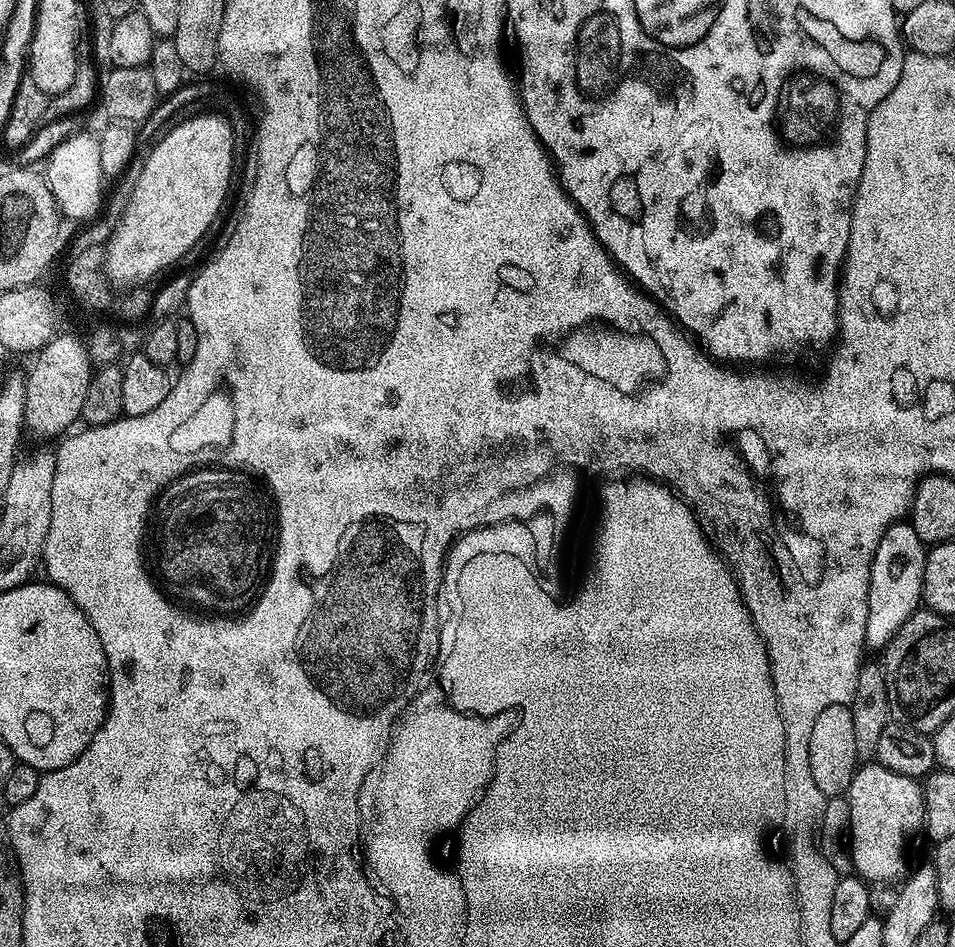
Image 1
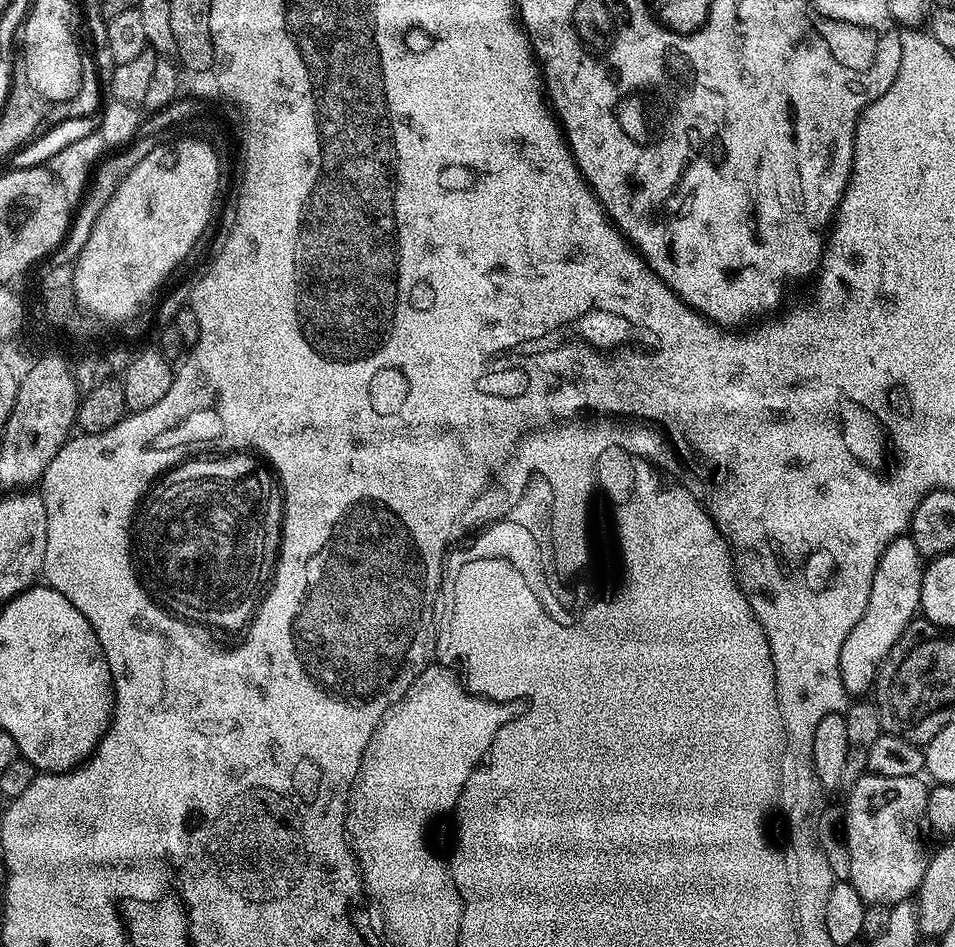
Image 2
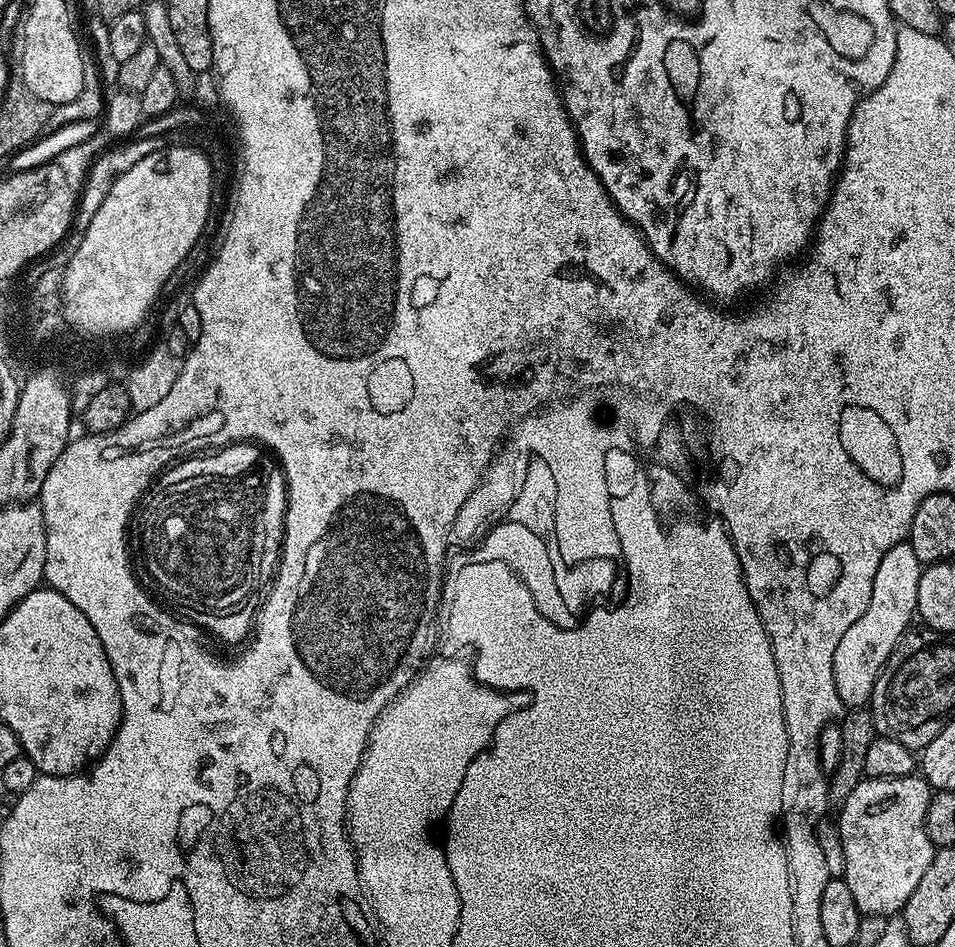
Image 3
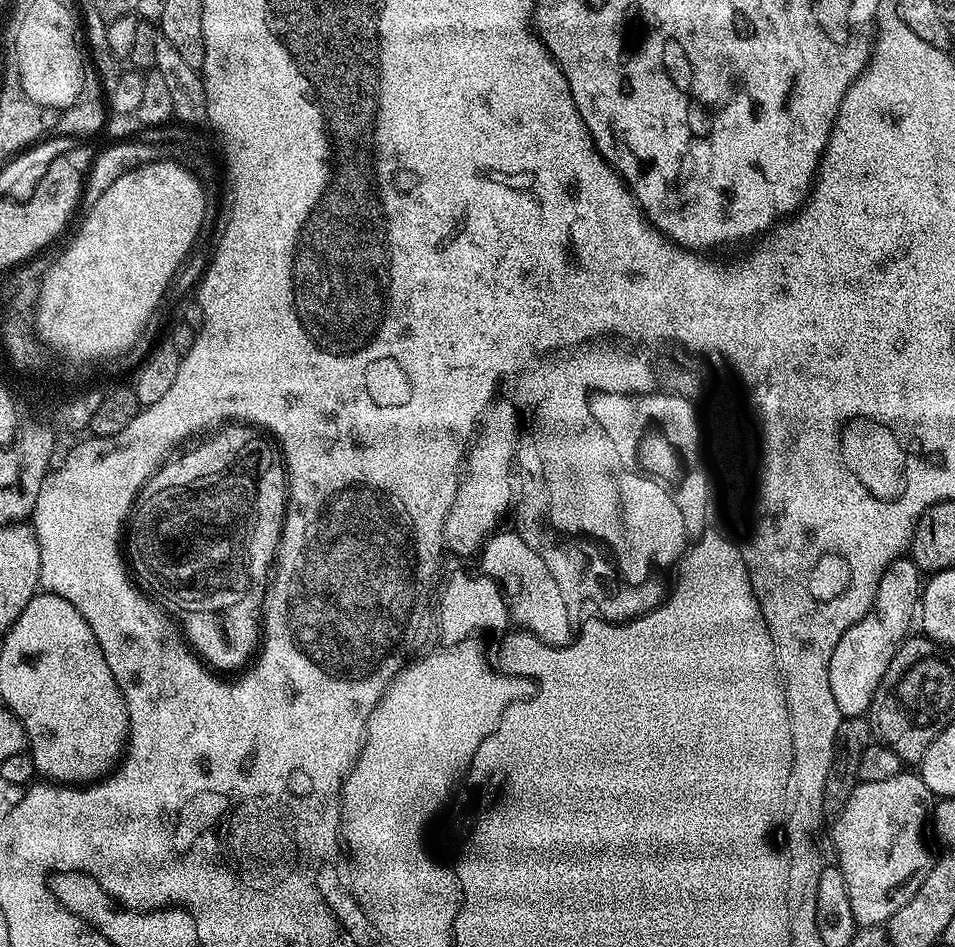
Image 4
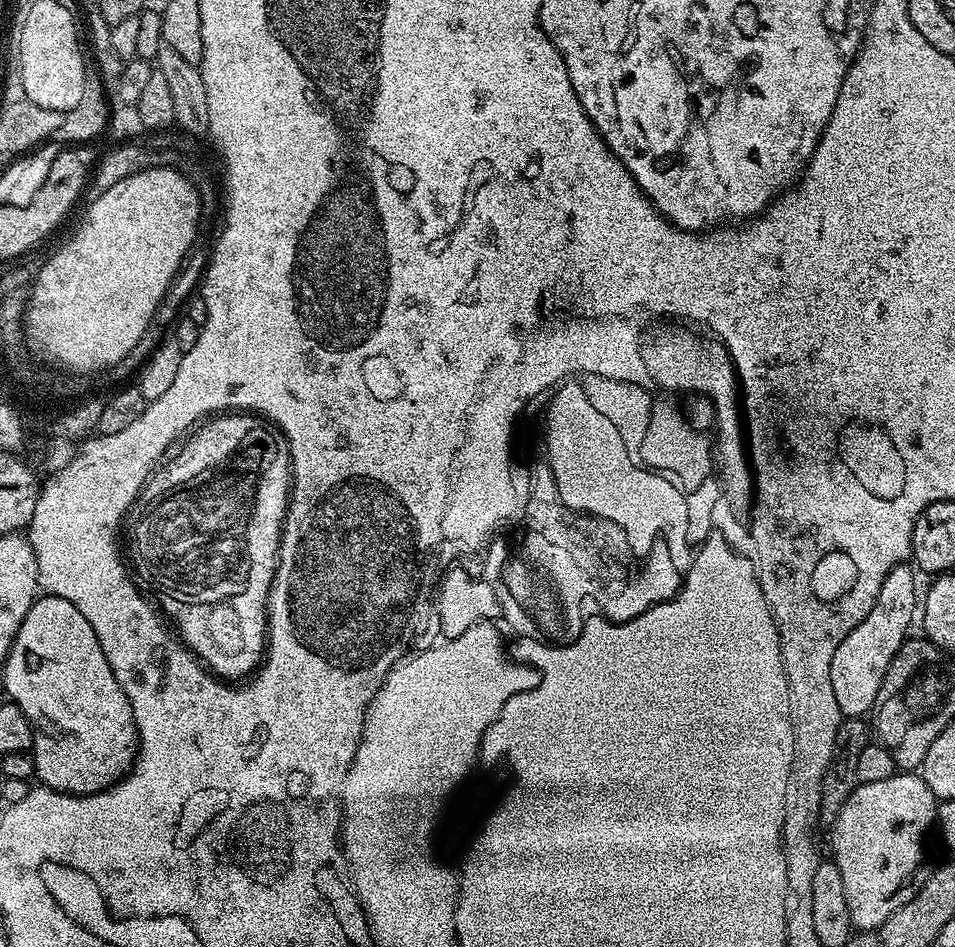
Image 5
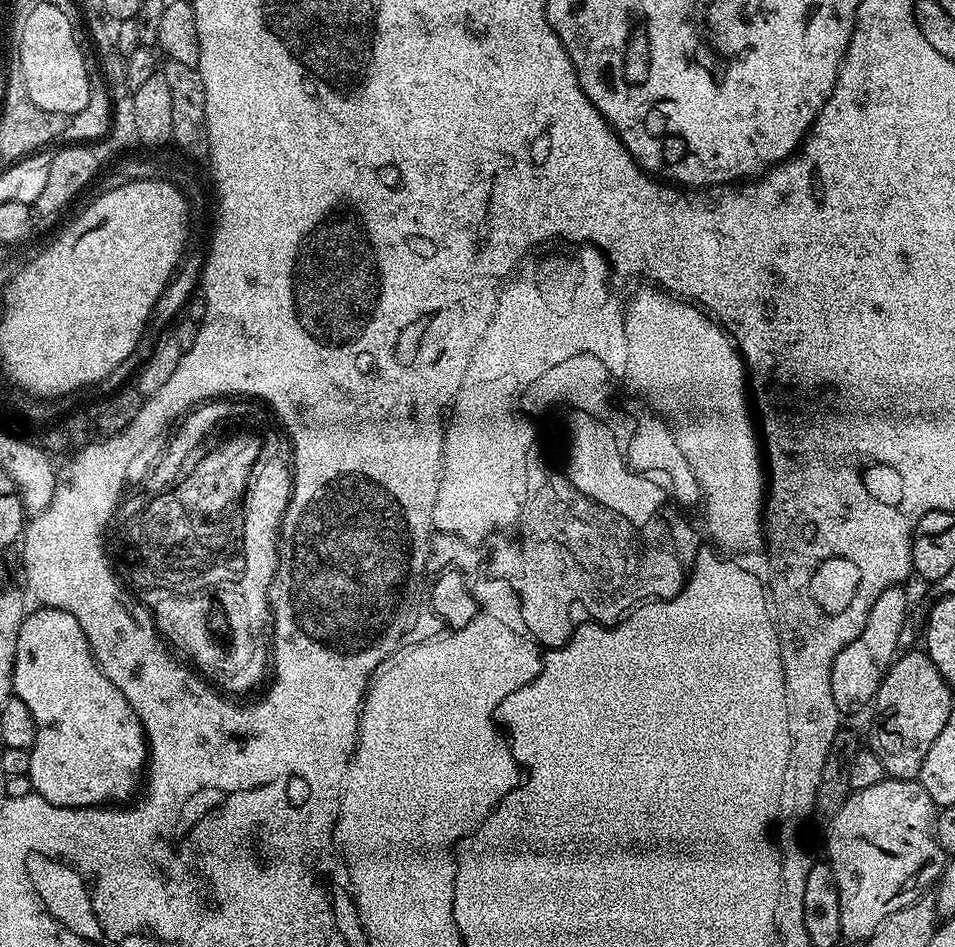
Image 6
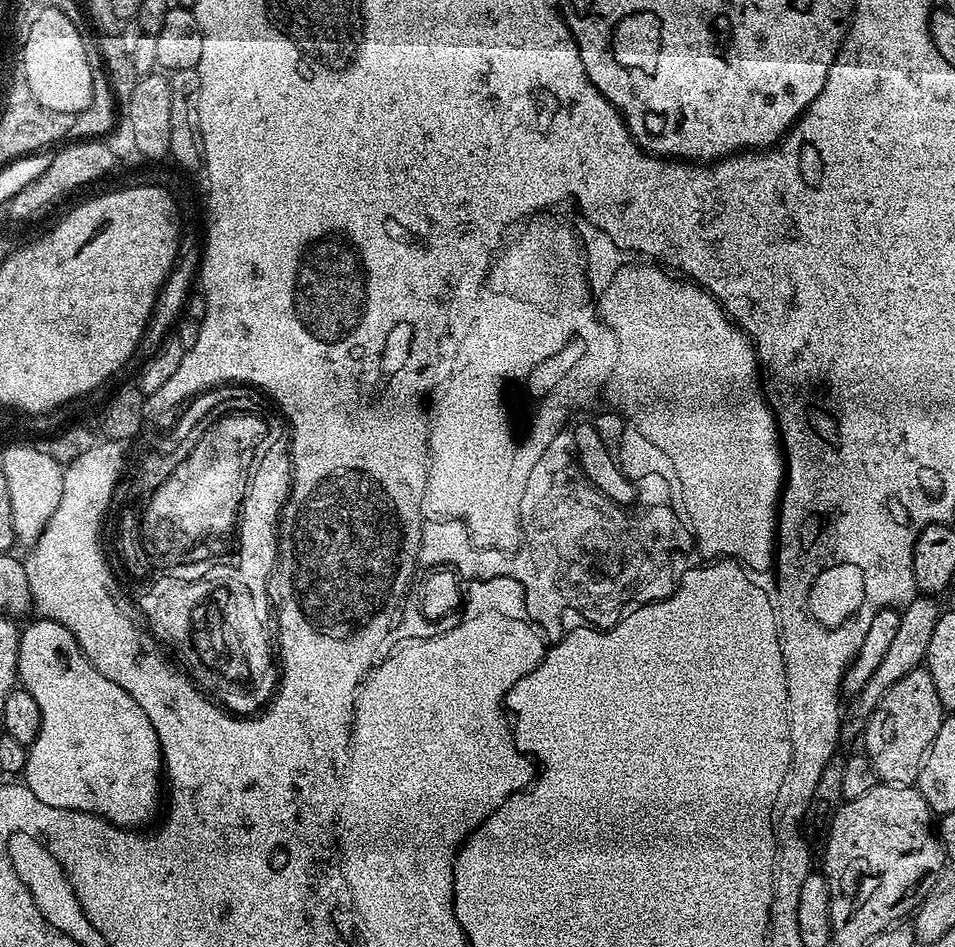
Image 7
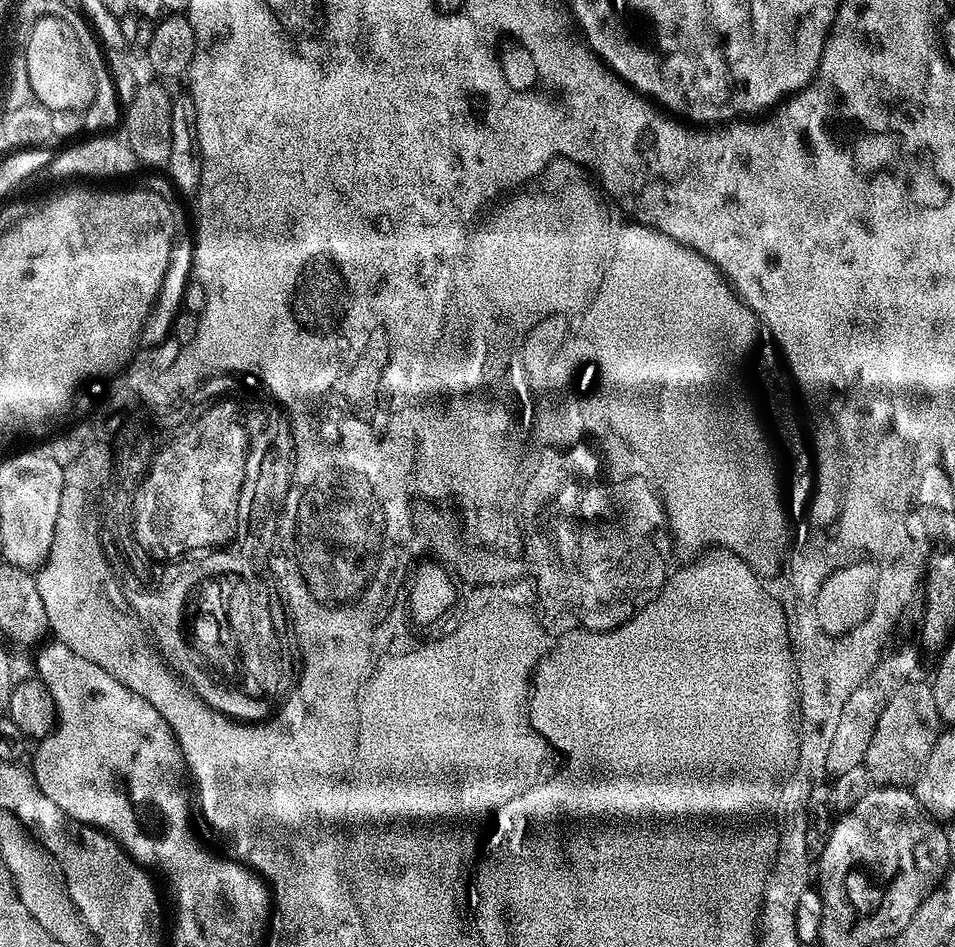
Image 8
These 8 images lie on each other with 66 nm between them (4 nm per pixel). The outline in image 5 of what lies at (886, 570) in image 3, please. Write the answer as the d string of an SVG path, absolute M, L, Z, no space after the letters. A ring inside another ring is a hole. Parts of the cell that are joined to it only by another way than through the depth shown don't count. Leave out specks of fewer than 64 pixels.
M902 563L890 570L882 582L882 590L878 590L874 606L870 606L870 614L866 614L866 618L862 618L862 622L858 622L858 626L838 642L834 658L830 658L830 687L834 690L834 702L838 702L841 717L864 718L868 711L869 715L877 707L882 678L886 678L894 654L898 654L909 635L912 611L918 608L917 573L908 567L907 563Z

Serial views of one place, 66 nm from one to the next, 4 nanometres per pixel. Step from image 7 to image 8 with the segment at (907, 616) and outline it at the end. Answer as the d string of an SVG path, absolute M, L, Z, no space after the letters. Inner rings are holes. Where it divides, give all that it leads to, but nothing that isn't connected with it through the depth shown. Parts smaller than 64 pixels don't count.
M900 644L889 652L887 649L874 670L870 670L870 674L866 674L866 678L862 678L862 682L858 682L858 687L850 693L850 698L846 698L842 714L838 718L838 727L830 742L830 751L826 753L825 773L835 777L842 774L842 770L851 770L853 766L864 763L866 746L870 746L870 738L874 738L874 726L878 726L878 718L882 718L886 702L890 702L894 693L917 675L916 667L920 664L921 649L913 644Z

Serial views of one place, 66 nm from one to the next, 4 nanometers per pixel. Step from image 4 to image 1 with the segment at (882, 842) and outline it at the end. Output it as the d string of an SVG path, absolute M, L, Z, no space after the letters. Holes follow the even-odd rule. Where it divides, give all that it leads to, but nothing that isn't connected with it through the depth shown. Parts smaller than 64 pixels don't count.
M875 762L865 764L868 764L865 768L856 768L846 791L852 864L856 867L855 875L861 880L872 884L891 884L905 875L904 847L908 844L912 828L919 829L923 825L924 793L913 777L894 774Z

